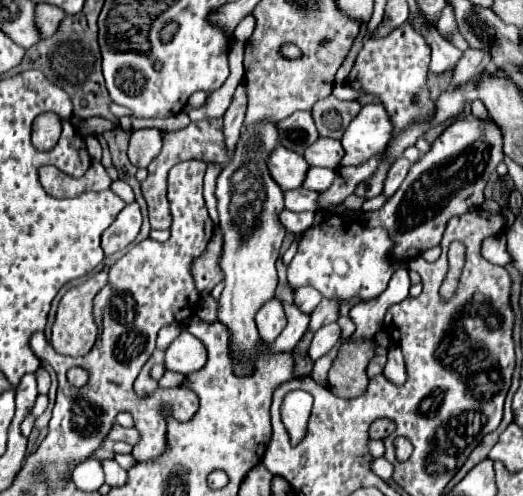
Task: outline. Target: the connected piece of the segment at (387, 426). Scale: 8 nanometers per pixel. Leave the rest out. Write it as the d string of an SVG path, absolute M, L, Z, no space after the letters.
M378 419L370 425L370 439L384 439L394 431L394 421Z

